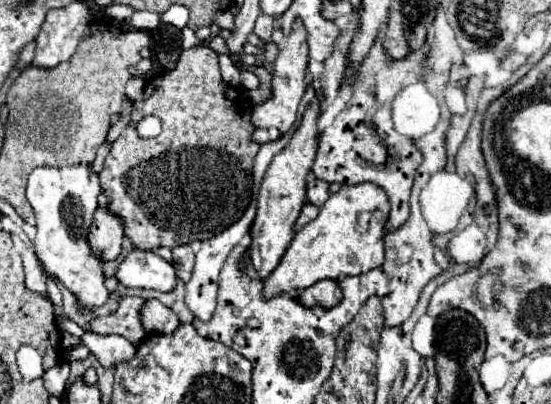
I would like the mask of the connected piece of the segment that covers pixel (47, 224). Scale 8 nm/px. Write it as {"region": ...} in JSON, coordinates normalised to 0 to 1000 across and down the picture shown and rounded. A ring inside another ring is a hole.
{"region":[[[134,408],[134,413],[65,413],[54,438],[51,438],[51,463],[47,463],[47,488],[54,507],[62,512],[65,527],[65,587],[62,587],[62,616],[65,636],[73,646],[76,676],[87,691],[109,696],[123,720],[131,720],[142,740],[145,775],[167,775],[171,765],[185,760],[192,750],[192,676],[185,661],[185,641],[167,626],[163,601],[160,601],[160,577],[163,557],[171,542],[171,522],[178,512],[178,478],[181,478],[181,453],[178,433],[167,423],[163,408]]]}

